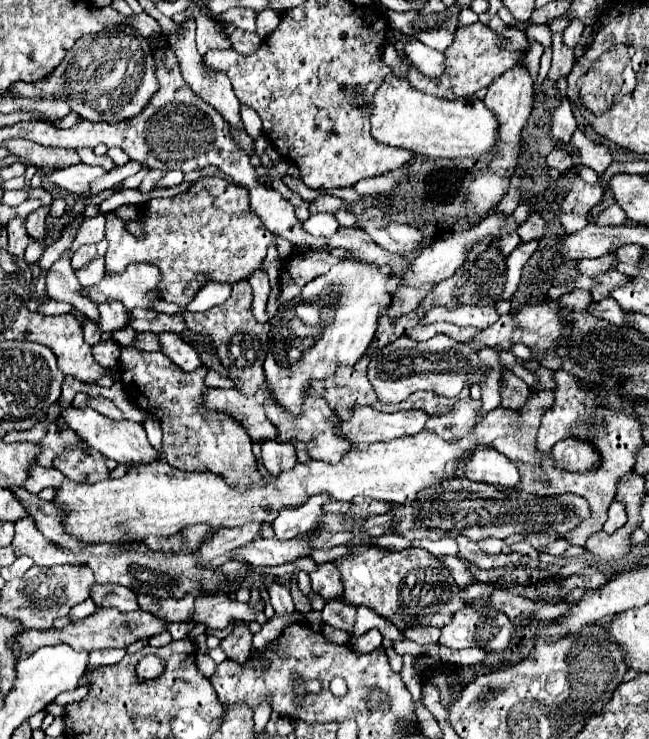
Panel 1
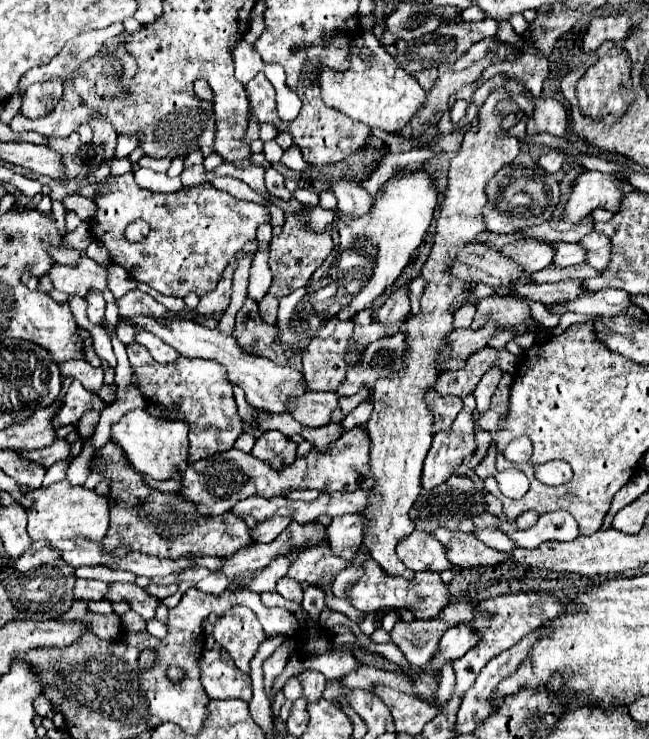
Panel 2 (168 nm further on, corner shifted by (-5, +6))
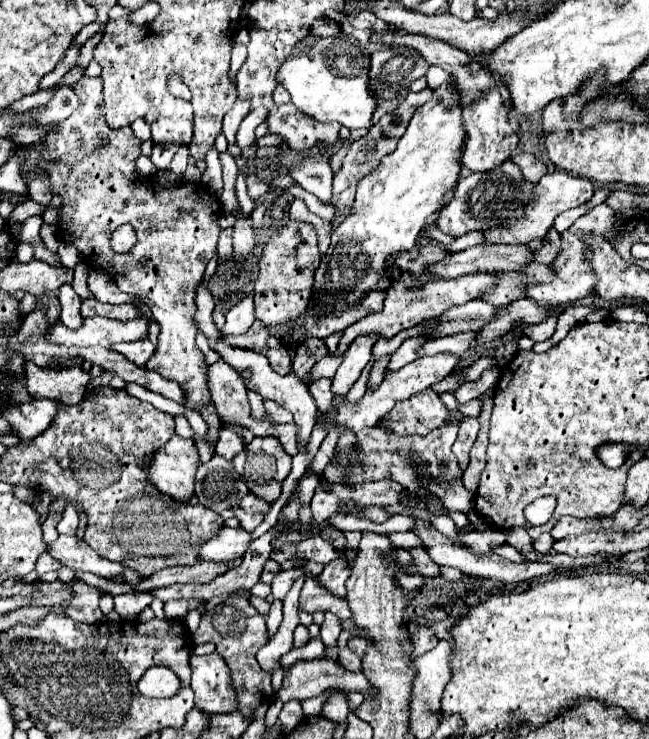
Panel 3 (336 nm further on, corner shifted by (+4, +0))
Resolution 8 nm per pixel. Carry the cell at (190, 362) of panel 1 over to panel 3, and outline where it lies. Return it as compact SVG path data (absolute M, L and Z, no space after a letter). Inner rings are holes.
M138 340L138 342L128 342L128 344L114 344L114 352L126 356L132 360L136 366L146 366L150 356L154 354L154 346L150 340Z

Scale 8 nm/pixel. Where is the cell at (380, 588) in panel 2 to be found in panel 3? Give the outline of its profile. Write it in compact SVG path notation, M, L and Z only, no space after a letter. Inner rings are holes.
M306 578L302 592L300 592L300 610L304 612L326 612L330 610L332 614L336 614L340 620L348 620L352 616L346 600L340 600L336 596L330 596L330 592L326 588L322 588L314 578Z

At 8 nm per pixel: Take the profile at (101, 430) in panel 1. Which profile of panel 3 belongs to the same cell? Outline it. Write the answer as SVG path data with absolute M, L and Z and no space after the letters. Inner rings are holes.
M174 434L150 460L148 476L162 494L186 504L194 496L198 466L200 456L194 442Z

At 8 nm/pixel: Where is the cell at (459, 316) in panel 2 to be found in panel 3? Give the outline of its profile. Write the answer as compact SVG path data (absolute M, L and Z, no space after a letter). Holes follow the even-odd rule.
M416 336L416 338L406 338L406 340L402 342L402 346L392 354L386 370L394 372L394 370L404 368L408 362L416 360L416 358L418 358L418 356L416 356L416 350L418 350L418 346L422 346L424 342L426 342L426 338L420 338L420 336Z

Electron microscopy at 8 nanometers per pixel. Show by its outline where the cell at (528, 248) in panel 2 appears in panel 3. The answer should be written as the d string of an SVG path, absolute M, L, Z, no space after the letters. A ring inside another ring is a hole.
M474 272L474 274L466 274L466 276L458 276L458 278L440 278L440 280L422 276L418 288L408 288L404 282L392 280L386 290L384 308L380 312L372 312L372 314L364 316L362 320L350 324L342 332L342 338L340 338L340 344L338 344L338 350L334 352L334 356L344 356L344 352L350 348L350 344L360 334L376 334L380 338L392 338L400 330L412 328L412 326L420 324L422 320L436 318L452 306L466 304L468 300L478 298L482 292L490 292L490 288L494 288L494 284L498 284L498 278L496 278L496 274L490 274L490 272Z

